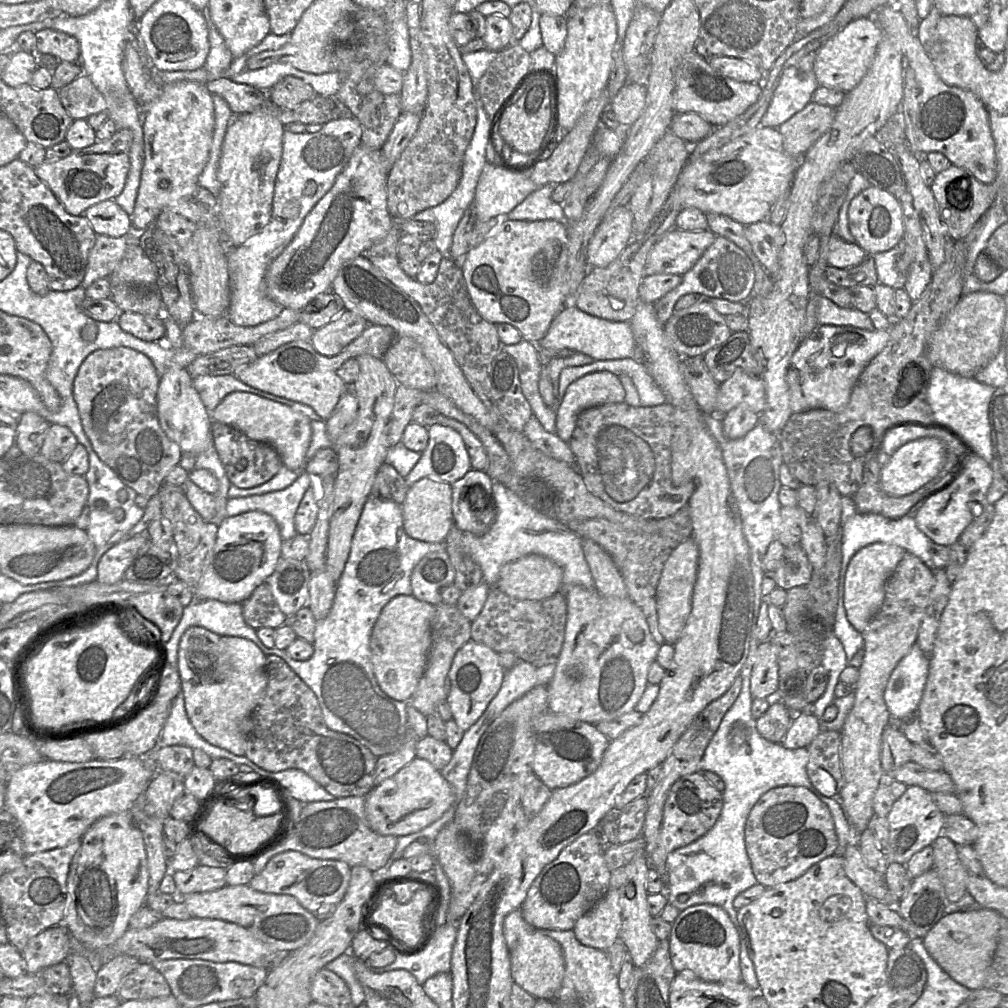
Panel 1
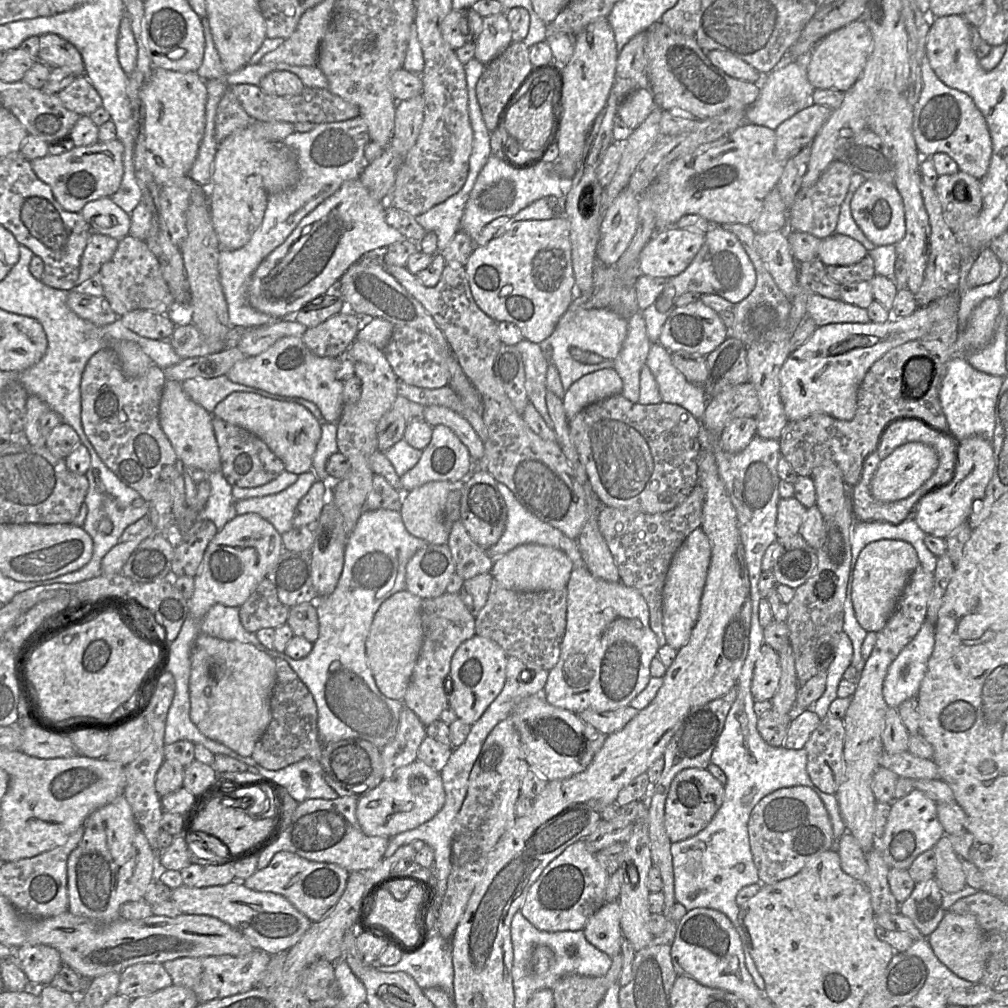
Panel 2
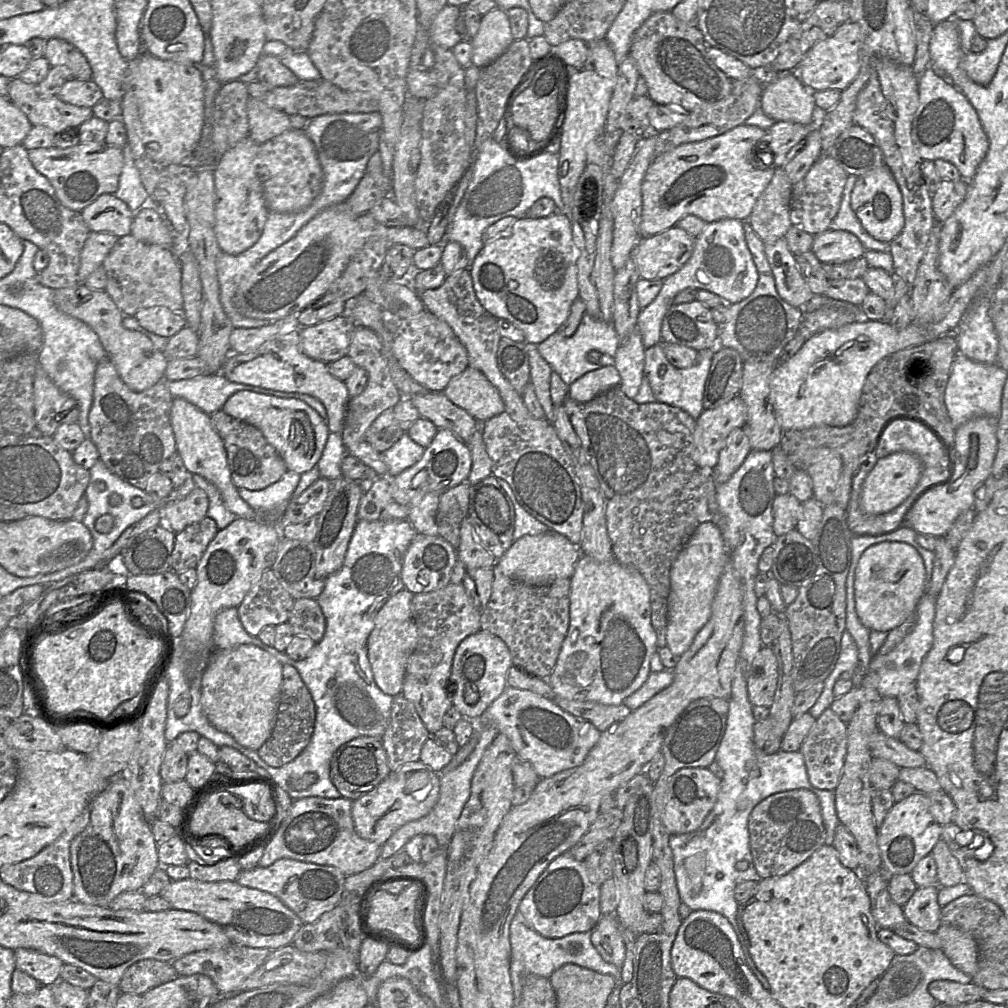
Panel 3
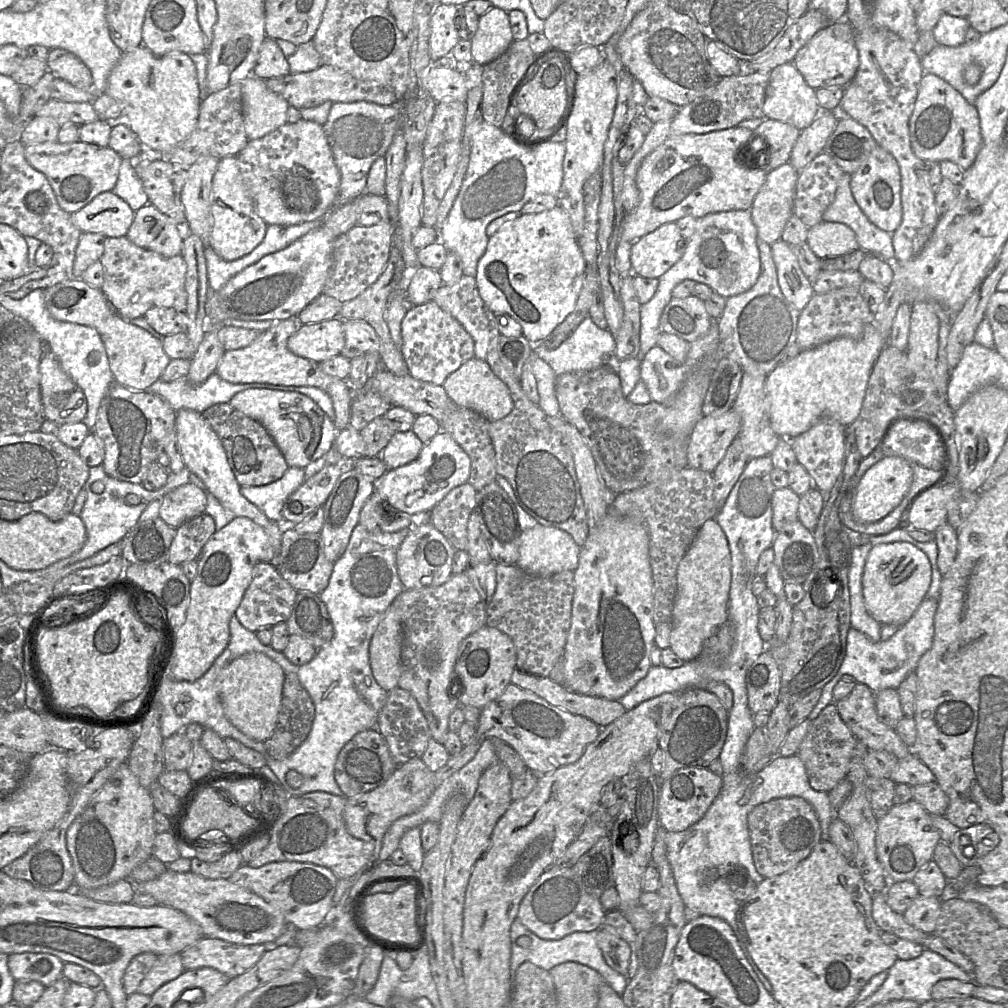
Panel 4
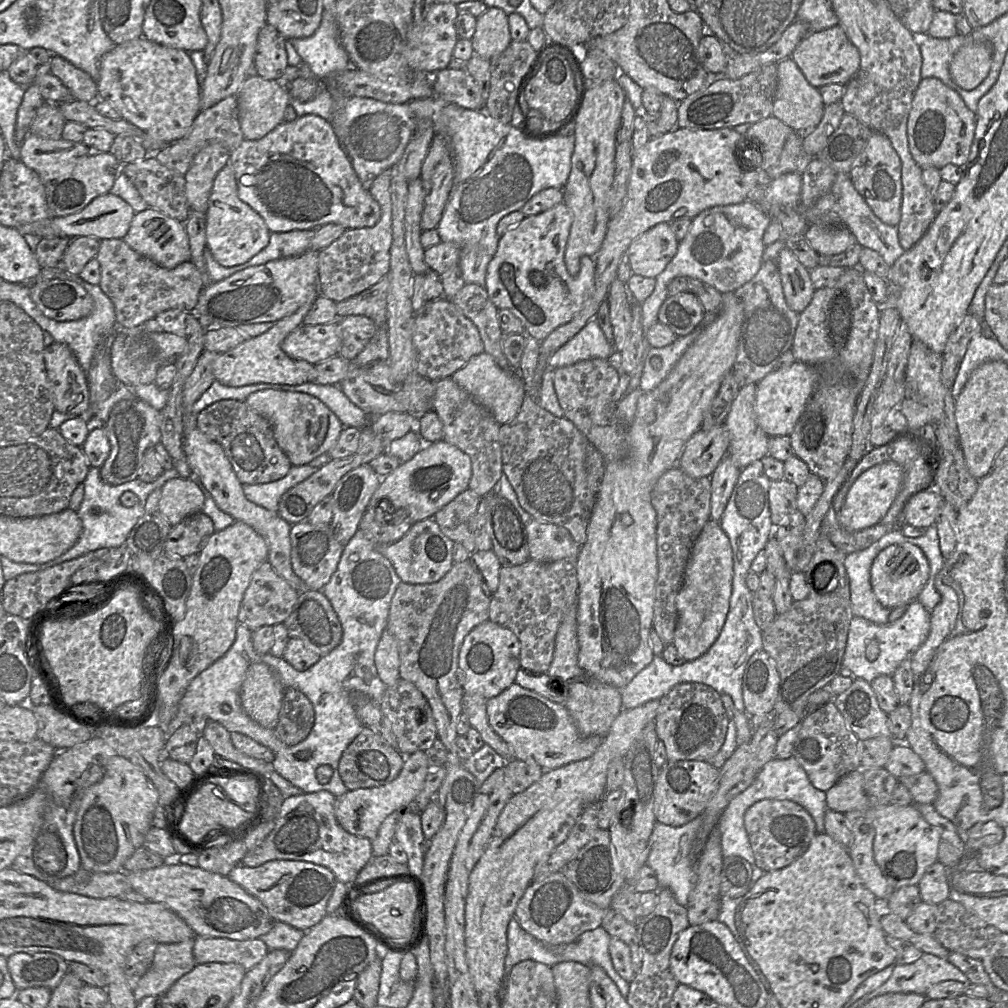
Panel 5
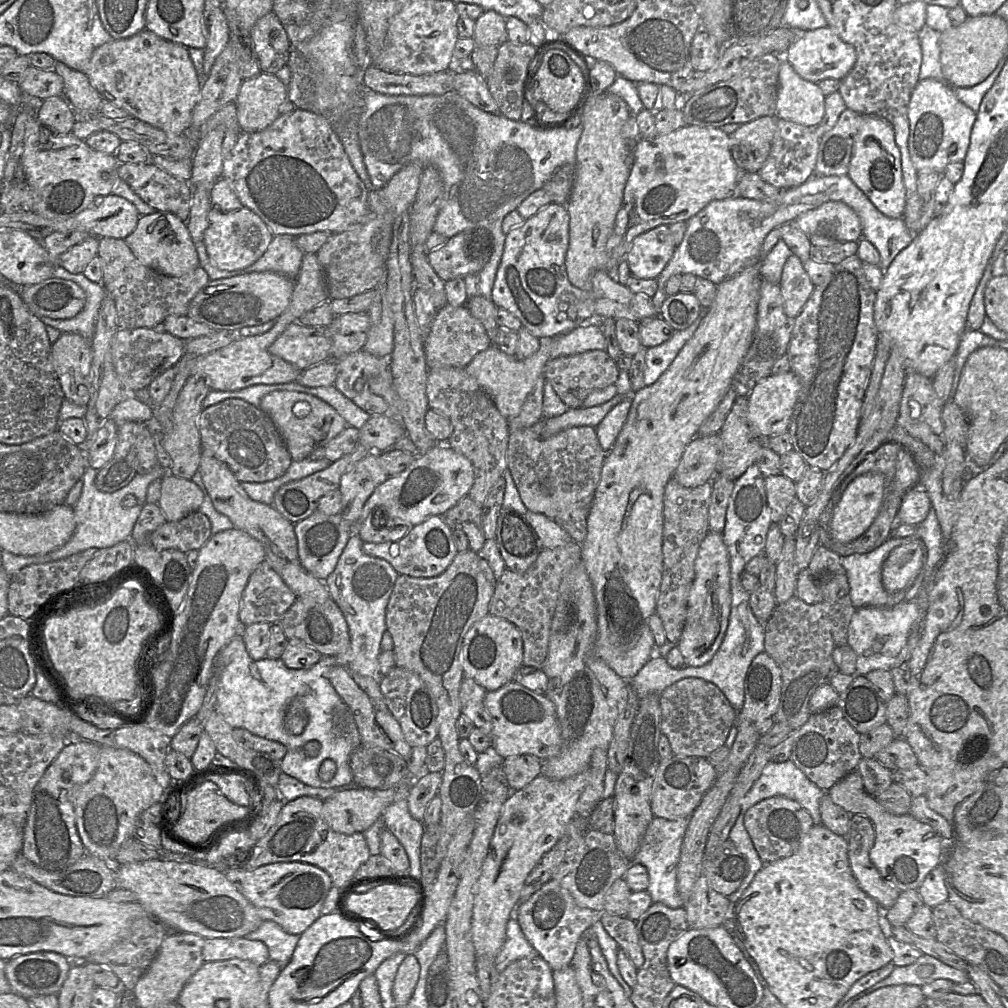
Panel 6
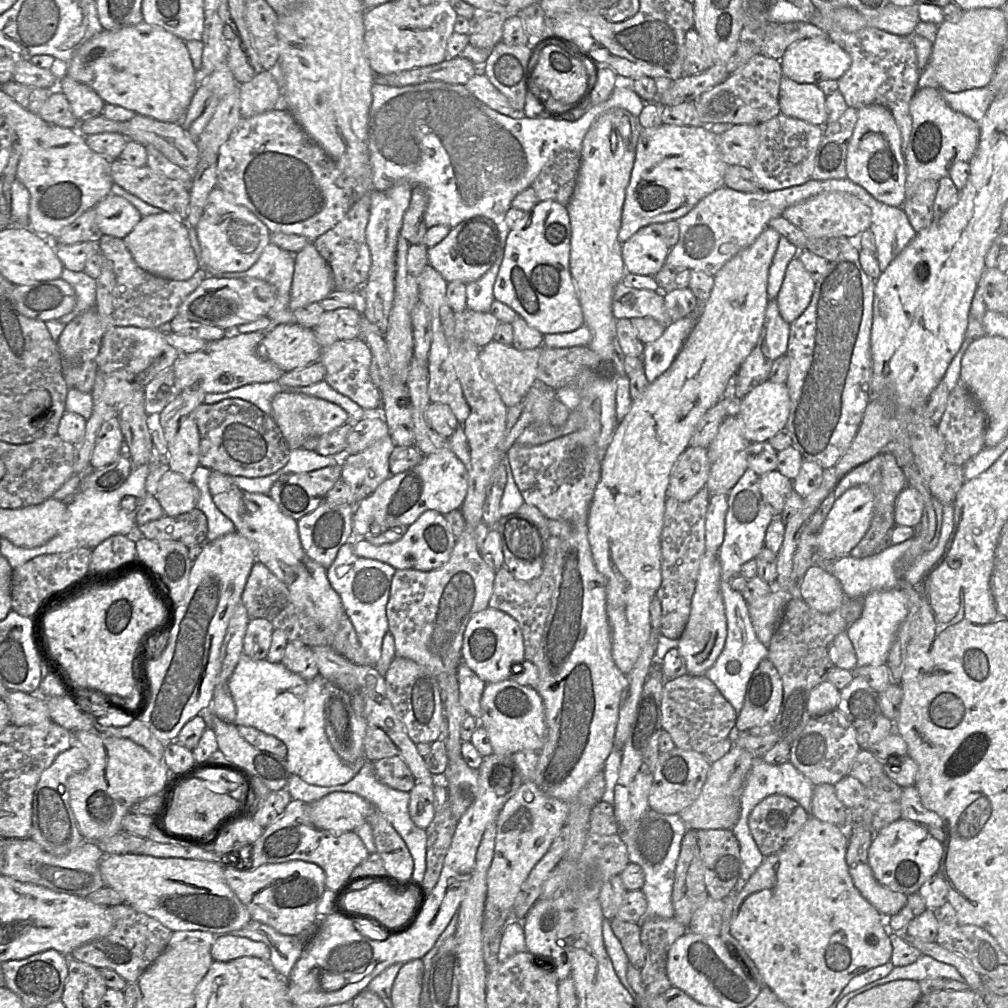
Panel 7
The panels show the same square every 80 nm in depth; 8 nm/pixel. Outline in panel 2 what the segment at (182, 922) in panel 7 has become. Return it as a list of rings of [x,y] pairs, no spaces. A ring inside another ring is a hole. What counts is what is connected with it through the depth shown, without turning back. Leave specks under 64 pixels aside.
[[[239,880],[200,888],[182,884],[172,890],[171,900],[183,914],[209,915],[227,923],[238,930],[254,949],[263,950],[271,956],[286,953],[312,924],[282,895],[248,889]]]

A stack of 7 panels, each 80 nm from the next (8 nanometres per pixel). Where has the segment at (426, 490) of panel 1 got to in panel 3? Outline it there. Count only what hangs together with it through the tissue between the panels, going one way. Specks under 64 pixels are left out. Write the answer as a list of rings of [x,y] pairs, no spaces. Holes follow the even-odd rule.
[[[428,493],[422,497],[419,503],[409,508],[407,520],[417,534],[438,536],[436,513],[442,493]]]

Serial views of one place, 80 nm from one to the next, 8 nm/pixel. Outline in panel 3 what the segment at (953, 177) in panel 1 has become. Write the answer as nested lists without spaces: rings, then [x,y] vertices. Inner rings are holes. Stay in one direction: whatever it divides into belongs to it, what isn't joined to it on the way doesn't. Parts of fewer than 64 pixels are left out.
[[[941,179],[938,188],[932,193],[934,217],[944,222],[963,202],[968,189],[968,180]]]

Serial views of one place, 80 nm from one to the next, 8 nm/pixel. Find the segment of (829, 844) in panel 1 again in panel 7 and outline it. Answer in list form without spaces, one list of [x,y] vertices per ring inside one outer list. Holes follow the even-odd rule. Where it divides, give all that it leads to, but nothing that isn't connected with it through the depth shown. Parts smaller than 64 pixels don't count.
[[[773,794],[754,807],[748,825],[758,849],[766,857],[783,848],[809,817],[810,813],[795,800]]]

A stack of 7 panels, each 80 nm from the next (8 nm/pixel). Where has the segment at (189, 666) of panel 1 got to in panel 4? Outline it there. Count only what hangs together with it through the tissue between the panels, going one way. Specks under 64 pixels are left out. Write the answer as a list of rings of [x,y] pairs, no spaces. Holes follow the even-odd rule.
[[[250,652],[234,659],[219,673],[219,697],[225,716],[249,738],[266,741],[277,724],[284,681],[282,667],[264,653]]]

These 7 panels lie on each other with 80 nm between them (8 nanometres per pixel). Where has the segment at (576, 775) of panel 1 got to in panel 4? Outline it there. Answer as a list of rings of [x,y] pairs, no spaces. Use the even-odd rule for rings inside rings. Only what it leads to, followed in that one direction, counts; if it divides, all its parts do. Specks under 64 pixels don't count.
[[[509,683],[498,698],[481,709],[475,728],[474,742],[463,746],[458,754],[450,756],[447,763],[434,773],[436,787],[470,761],[486,738],[498,738],[506,742],[519,754],[529,770],[544,775],[578,761],[601,729],[592,720],[556,707],[532,691],[513,683]]]

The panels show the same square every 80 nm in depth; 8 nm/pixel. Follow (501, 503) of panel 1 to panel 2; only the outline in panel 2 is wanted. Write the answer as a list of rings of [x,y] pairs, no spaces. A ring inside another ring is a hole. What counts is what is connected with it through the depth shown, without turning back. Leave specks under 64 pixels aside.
[[[497,482],[497,487],[507,506],[507,522],[505,530],[499,541],[490,548],[485,549],[492,560],[495,561],[497,558],[506,554],[519,545],[538,544],[551,546],[562,550],[571,559],[574,568],[585,566],[580,550],[578,548],[577,540],[567,537],[557,528],[540,520],[538,517],[532,514],[518,501],[513,492],[505,484]]]

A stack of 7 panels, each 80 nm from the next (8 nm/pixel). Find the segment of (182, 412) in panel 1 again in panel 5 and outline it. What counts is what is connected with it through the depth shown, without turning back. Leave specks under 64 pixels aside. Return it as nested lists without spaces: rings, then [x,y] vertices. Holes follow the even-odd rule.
[[[194,428],[184,436],[183,450],[191,472],[199,476],[218,508],[232,516],[235,521],[246,523],[259,533],[264,538],[268,548],[267,561],[273,566],[276,573],[298,593],[307,590],[308,588],[295,574],[291,565],[291,524],[282,519],[278,512],[269,511],[246,498],[242,484],[238,480],[223,448],[209,439],[198,428]]]

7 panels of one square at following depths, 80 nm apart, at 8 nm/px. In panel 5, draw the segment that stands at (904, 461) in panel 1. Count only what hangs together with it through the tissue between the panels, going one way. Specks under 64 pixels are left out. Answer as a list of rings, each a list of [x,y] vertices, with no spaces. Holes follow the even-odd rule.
[[[891,459],[861,473],[850,487],[838,512],[840,526],[846,531],[856,532],[879,523],[896,498],[902,480],[902,468]]]

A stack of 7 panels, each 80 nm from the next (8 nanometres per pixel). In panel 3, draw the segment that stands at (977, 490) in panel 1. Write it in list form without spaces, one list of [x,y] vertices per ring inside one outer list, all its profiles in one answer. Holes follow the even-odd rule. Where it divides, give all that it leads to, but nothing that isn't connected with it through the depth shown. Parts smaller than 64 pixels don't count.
[[[987,416],[975,417],[957,427],[954,441],[954,464],[948,481],[924,491],[906,514],[917,533],[944,537],[956,518],[973,508],[976,490],[989,476],[997,451],[997,420]]]

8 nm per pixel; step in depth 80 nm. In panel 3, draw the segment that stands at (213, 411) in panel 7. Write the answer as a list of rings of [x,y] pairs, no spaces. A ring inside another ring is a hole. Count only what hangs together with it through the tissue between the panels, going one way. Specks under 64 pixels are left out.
[[[222,409],[211,413],[209,417],[213,428],[223,441],[231,478],[237,488],[261,490],[280,480],[286,473],[284,461],[258,428],[233,418]]]

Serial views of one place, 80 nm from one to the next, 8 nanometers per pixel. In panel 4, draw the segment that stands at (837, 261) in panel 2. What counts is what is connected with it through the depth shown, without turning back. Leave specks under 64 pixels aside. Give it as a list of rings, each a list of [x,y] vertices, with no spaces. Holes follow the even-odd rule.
[[[821,221],[810,227],[806,242],[819,259],[840,256],[860,249],[855,233],[839,222]]]

